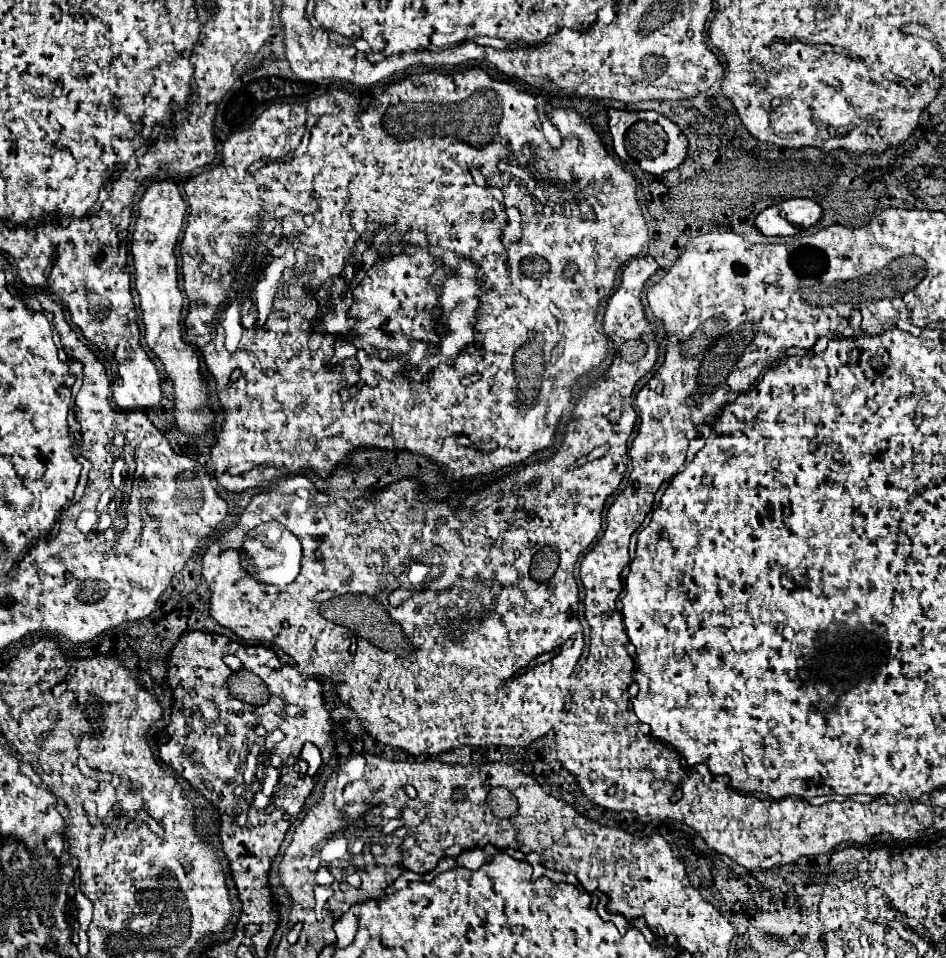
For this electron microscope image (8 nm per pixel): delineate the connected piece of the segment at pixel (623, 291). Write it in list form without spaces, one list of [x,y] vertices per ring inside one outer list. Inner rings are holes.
[[[651,256],[633,258],[627,264],[621,286],[611,296],[603,320],[603,330],[617,350],[615,360],[605,376],[599,378],[599,382],[577,402],[575,416],[553,458],[519,468],[503,476],[499,482],[491,482],[473,493],[462,491],[443,501],[427,500],[425,494],[419,492],[419,486],[409,478],[393,482],[379,492],[373,502],[364,498],[348,501],[321,494],[305,476],[281,480],[273,484],[269,492],[253,498],[241,514],[239,528],[249,532],[257,524],[277,520],[301,540],[303,560],[317,560],[301,564],[297,580],[283,590],[277,588],[277,596],[281,596],[281,616],[269,618],[259,616],[261,596],[265,598],[267,588],[257,584],[257,580],[253,580],[239,564],[243,542],[213,542],[203,556],[203,578],[211,588],[211,616],[221,626],[231,628],[245,642],[277,644],[309,676],[329,678],[335,684],[339,698],[359,716],[367,734],[383,744],[403,748],[415,757],[422,754],[434,756],[459,748],[459,744],[484,748],[529,746],[533,740],[553,730],[559,712],[565,706],[565,696],[569,694],[569,676],[583,652],[583,628],[577,620],[578,586],[573,576],[575,562],[601,532],[601,510],[607,496],[611,496],[621,482],[609,482],[607,478],[611,478],[617,464],[625,460],[627,438],[637,420],[637,412],[631,404],[633,388],[655,366],[659,356],[657,336],[653,334],[641,304],[641,292],[657,268],[659,264]],[[599,446],[607,446],[607,452],[595,456],[593,450]],[[409,562],[428,565],[431,569],[427,574],[429,578],[421,584],[411,584],[407,578]],[[395,580],[397,586],[411,588],[415,594],[401,602],[399,614],[395,614],[397,608],[389,606],[389,614],[395,622],[401,622],[403,630],[393,632],[393,644],[389,644],[387,652],[381,648],[363,650],[361,636],[353,636],[349,628],[339,628],[321,614],[325,602],[346,593],[363,594],[367,590],[391,594],[395,590]],[[571,638],[573,644],[565,646],[565,652],[557,652],[551,662],[531,670],[527,668],[539,654],[553,652]]]

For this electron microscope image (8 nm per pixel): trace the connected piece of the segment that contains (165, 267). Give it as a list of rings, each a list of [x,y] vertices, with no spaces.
[[[155,182],[147,188],[139,202],[139,218],[132,232],[131,253],[135,258],[135,288],[141,298],[145,344],[163,362],[167,376],[175,386],[175,420],[187,434],[201,436],[213,424],[215,414],[207,408],[207,382],[201,382],[199,358],[195,350],[183,342],[181,311],[183,294],[177,288],[177,258],[175,244],[181,232],[187,206],[179,194],[179,188],[171,182]]]

